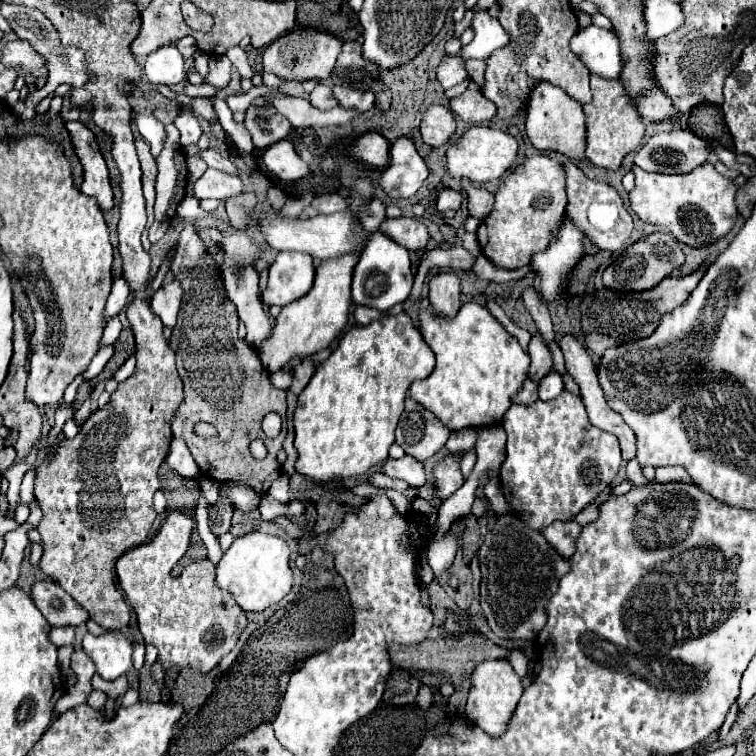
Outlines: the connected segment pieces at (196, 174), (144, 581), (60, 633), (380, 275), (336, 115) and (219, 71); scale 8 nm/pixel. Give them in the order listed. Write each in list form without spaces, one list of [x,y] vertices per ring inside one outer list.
[[[191,157],[191,159],[187,159],[187,169],[189,169],[189,185],[187,185],[187,195],[193,195],[193,181],[195,181],[195,179],[199,179],[199,177],[205,173],[207,165],[205,165],[199,157]]]
[[[173,511],[159,533],[151,541],[121,555],[115,569],[119,587],[123,589],[127,603],[137,613],[139,631],[145,641],[159,649],[159,659],[163,661],[165,671],[177,665],[197,667],[203,673],[209,673],[221,657],[235,647],[247,627],[247,617],[245,611],[237,607],[227,593],[223,593],[223,589],[215,587],[215,567],[209,559],[191,563],[177,579],[171,577],[173,565],[189,547],[191,531],[193,519]]]
[[[51,627],[51,631],[49,631],[49,639],[51,639],[57,647],[73,645],[73,641],[75,641],[73,627]]]
[[[375,231],[371,233],[359,263],[355,265],[353,273],[353,301],[357,305],[373,307],[379,311],[387,311],[397,303],[403,303],[413,287],[413,271],[411,271],[411,259],[409,251],[405,251],[401,245],[397,245],[387,235]]]
[[[265,93],[263,99],[267,101],[267,105],[277,109],[277,113],[287,117],[293,127],[343,125],[343,123],[359,117],[357,111],[343,109],[343,107],[333,107],[329,111],[319,111],[307,99],[291,97],[291,95],[271,95],[271,93]]]
[[[225,55],[211,57],[211,61],[209,61],[209,73],[205,75],[204,82],[223,89],[223,87],[229,85],[229,79],[231,79],[229,71],[231,71],[231,61]]]

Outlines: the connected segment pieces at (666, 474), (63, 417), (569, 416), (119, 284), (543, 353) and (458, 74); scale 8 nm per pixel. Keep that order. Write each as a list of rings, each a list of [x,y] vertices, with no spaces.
[[[663,467],[663,469],[657,469],[655,481],[657,483],[693,483],[691,477],[681,467]]]
[[[60,405],[58,407],[55,413],[55,425],[51,428],[46,441],[47,451],[50,451],[54,447],[55,443],[57,442],[58,435],[62,431],[65,422],[68,419],[73,418],[73,415],[74,415],[73,405],[69,407],[64,407]]]
[[[563,391],[553,401],[511,405],[503,417],[507,457],[499,471],[501,493],[511,511],[535,531],[553,521],[573,521],[617,477],[621,449],[615,435],[591,425],[583,401]]]
[[[119,277],[119,279],[113,281],[113,289],[111,289],[111,295],[109,295],[109,299],[107,299],[107,307],[105,307],[105,323],[109,323],[109,321],[125,307],[127,299],[129,299],[129,287],[127,287],[125,279]]]
[[[533,335],[527,349],[529,349],[529,357],[531,357],[527,377],[529,377],[531,381],[539,381],[539,379],[543,379],[549,371],[553,371],[553,355],[551,355],[551,351],[547,349],[547,345],[543,343],[541,335]]]
[[[445,57],[445,61],[437,69],[437,79],[443,85],[443,89],[455,87],[467,79],[465,65],[459,57]]]

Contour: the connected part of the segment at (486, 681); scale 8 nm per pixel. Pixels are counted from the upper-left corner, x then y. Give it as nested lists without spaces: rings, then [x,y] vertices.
[[[483,661],[477,665],[473,673],[473,687],[467,699],[465,715],[473,725],[479,725],[485,733],[491,737],[499,737],[499,733],[505,733],[505,727],[509,725],[515,707],[523,695],[523,685],[519,675],[513,671],[509,661]]]

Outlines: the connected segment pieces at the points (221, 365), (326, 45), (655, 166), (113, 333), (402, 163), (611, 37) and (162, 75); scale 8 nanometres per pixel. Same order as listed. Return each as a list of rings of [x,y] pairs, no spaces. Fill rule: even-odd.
[[[187,225],[181,231],[171,271],[185,289],[179,319],[169,339],[177,355],[179,377],[185,385],[185,399],[171,421],[173,435],[185,439],[201,473],[219,483],[249,483],[257,495],[265,495],[271,483],[281,475],[277,453],[283,449],[283,439],[287,435],[287,393],[271,385],[257,349],[237,337],[237,311],[225,295],[217,263],[209,257],[193,225]],[[271,411],[283,417],[283,435],[277,435],[275,439],[267,439],[261,429],[263,417]],[[197,421],[211,423],[217,429],[217,435],[211,439],[197,437],[193,433]],[[253,439],[261,439],[269,451],[263,461],[257,461],[249,451]]]
[[[297,27],[279,37],[263,51],[263,67],[285,81],[307,81],[307,79],[323,81],[331,75],[337,55],[341,53],[341,45],[343,43],[331,33],[313,27]]]
[[[671,129],[651,137],[633,163],[653,173],[689,173],[707,161],[709,143],[691,129]]]
[[[115,317],[115,319],[111,321],[111,325],[109,325],[109,327],[105,327],[103,337],[101,337],[101,341],[99,341],[99,347],[111,345],[111,343],[119,337],[119,333],[121,333],[121,321],[119,321],[119,317]]]
[[[397,137],[391,143],[389,157],[391,163],[383,169],[377,185],[393,199],[413,197],[429,175],[429,167],[415,149],[415,143],[409,137]]]
[[[589,25],[573,35],[571,51],[581,59],[581,63],[605,79],[619,79],[623,69],[621,49],[617,35],[609,29]]]
[[[167,45],[157,49],[147,57],[145,63],[145,75],[155,85],[179,85],[187,79],[185,61],[177,47]]]

